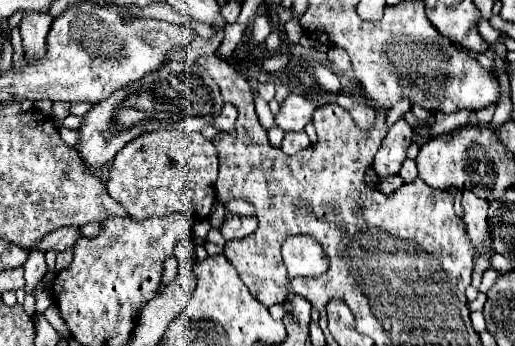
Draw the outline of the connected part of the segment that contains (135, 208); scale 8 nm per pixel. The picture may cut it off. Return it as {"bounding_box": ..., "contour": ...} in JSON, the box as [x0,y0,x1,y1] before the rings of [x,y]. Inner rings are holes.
{"bounding_box":[106,130,216,220],"contour":[[[158,130],[138,136],[114,156],[106,188],[134,220],[166,216],[170,212],[184,212],[204,220],[216,198],[216,172],[216,146],[202,134],[192,136],[176,130]]]}

